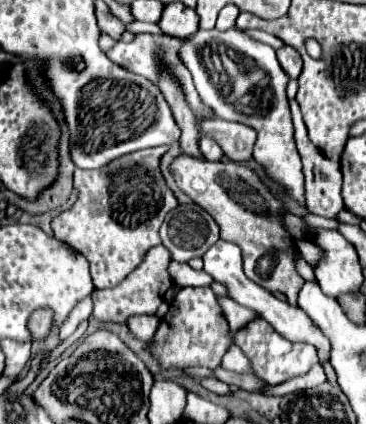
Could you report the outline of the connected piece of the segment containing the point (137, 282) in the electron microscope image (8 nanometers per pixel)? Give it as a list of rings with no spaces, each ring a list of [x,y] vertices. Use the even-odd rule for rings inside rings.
[[[163,245],[153,247],[153,251],[145,255],[143,263],[129,277],[125,277],[117,287],[99,289],[93,293],[93,301],[95,301],[93,315],[103,321],[119,321],[119,323],[125,323],[133,315],[155,315],[155,311],[163,303],[165,293],[173,285],[173,279],[167,271],[169,263],[171,263],[171,253]]]

